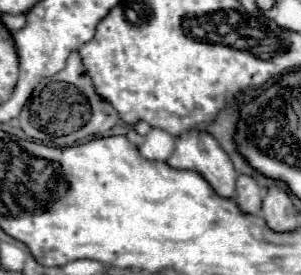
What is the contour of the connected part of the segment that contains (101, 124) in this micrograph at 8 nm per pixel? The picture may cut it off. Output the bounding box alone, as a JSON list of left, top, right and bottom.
[19,51,119,147]

